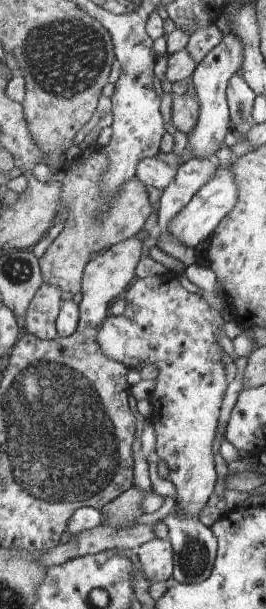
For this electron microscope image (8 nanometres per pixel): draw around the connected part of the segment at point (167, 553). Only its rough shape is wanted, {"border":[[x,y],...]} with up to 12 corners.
{"border":[[154,538],[137,549],[150,583],[174,576],[171,539]]}

